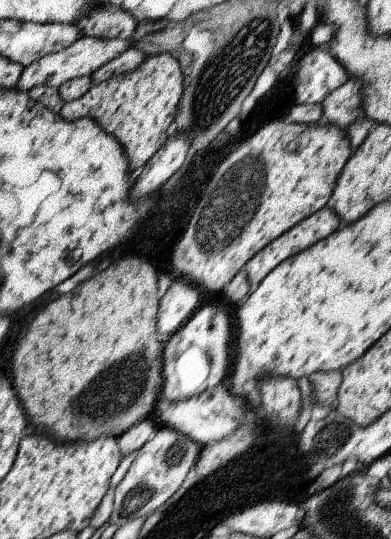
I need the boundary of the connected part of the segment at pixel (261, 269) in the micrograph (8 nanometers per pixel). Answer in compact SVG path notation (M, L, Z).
M323 206L318 212L312 214L308 218L301 220L298 224L295 224L290 230L287 230L284 234L281 234L274 241L266 245L262 250L259 250L246 264L244 270L247 272L249 280L249 289L254 292L257 286L260 286L263 278L266 278L267 274L270 274L271 270L274 270L278 264L288 257L293 257L298 252L302 252L304 248L312 246L314 242L330 236L334 230L338 230L340 226L340 220L338 216L332 212L332 209L328 206Z

